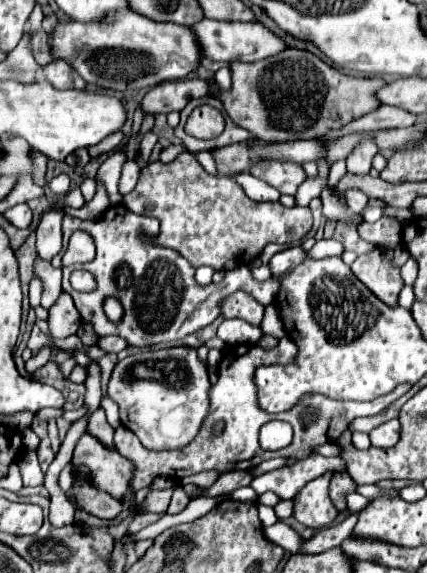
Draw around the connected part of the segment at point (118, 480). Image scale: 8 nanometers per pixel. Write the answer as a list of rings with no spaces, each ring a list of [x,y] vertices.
[[[83,433],[75,445],[73,469],[77,469],[79,465],[87,465],[91,469],[93,485],[97,489],[107,491],[117,499],[123,499],[129,493],[133,463],[125,461],[117,451],[109,449],[107,445],[101,445],[101,441],[89,437],[89,433]]]

